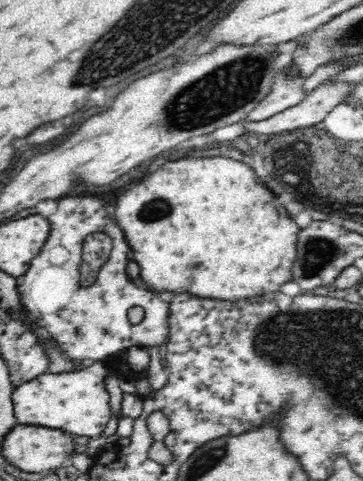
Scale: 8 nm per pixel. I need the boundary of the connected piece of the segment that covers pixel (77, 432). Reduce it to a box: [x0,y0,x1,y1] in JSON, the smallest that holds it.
[12,362,113,438]

